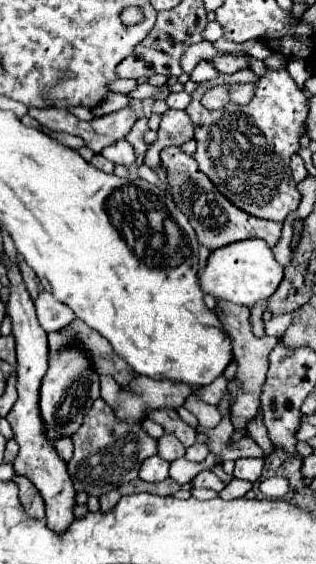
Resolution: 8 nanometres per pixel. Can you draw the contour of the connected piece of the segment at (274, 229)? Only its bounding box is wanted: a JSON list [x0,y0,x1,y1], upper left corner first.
[161,146,283,250]

